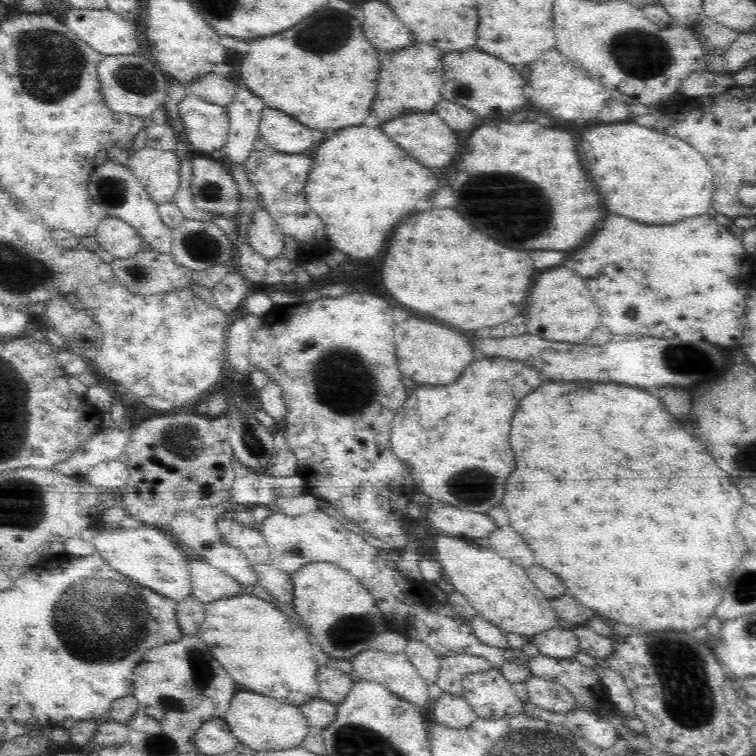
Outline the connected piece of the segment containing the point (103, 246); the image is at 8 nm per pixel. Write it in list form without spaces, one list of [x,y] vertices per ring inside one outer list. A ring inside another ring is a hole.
[[[108,216],[99,222],[90,243],[110,259],[128,258],[146,247],[143,237],[131,224]]]

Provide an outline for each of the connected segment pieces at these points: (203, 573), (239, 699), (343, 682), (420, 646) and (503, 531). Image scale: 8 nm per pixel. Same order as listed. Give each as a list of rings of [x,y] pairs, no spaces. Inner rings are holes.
[[[190,559],[189,571],[192,595],[207,604],[244,592],[242,585],[236,579],[208,564],[204,559]]]
[[[252,691],[238,692],[233,696],[223,719],[240,743],[258,752],[300,746],[311,728],[296,705]]]
[[[321,666],[317,676],[319,690],[316,698],[338,704],[350,692],[353,679],[353,675],[346,666]]]
[[[414,638],[409,639],[404,653],[417,673],[434,689],[440,672],[441,657],[430,646]]]
[[[509,524],[493,530],[485,543],[499,555],[513,559],[516,565],[525,569],[534,565],[535,556],[532,550]]]

